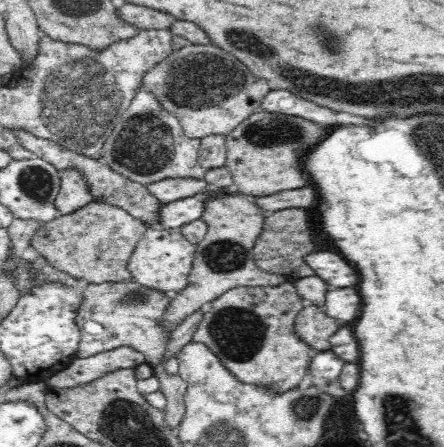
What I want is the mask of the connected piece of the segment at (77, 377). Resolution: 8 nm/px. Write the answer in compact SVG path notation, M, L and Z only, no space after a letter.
M120 347L88 358L73 357L63 367L59 367L45 376L43 381L49 389L73 388L78 384L92 382L108 372L122 368L134 369L144 363L146 363L146 357L142 353L134 351L130 347Z

